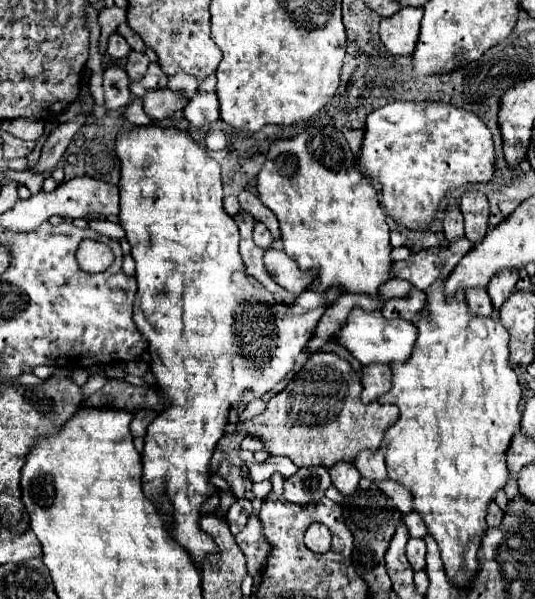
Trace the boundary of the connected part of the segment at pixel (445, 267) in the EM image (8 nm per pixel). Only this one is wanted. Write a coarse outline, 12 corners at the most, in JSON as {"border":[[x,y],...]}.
{"border":[[458,241],[394,263],[394,277],[424,291],[446,279],[476,243]]}

